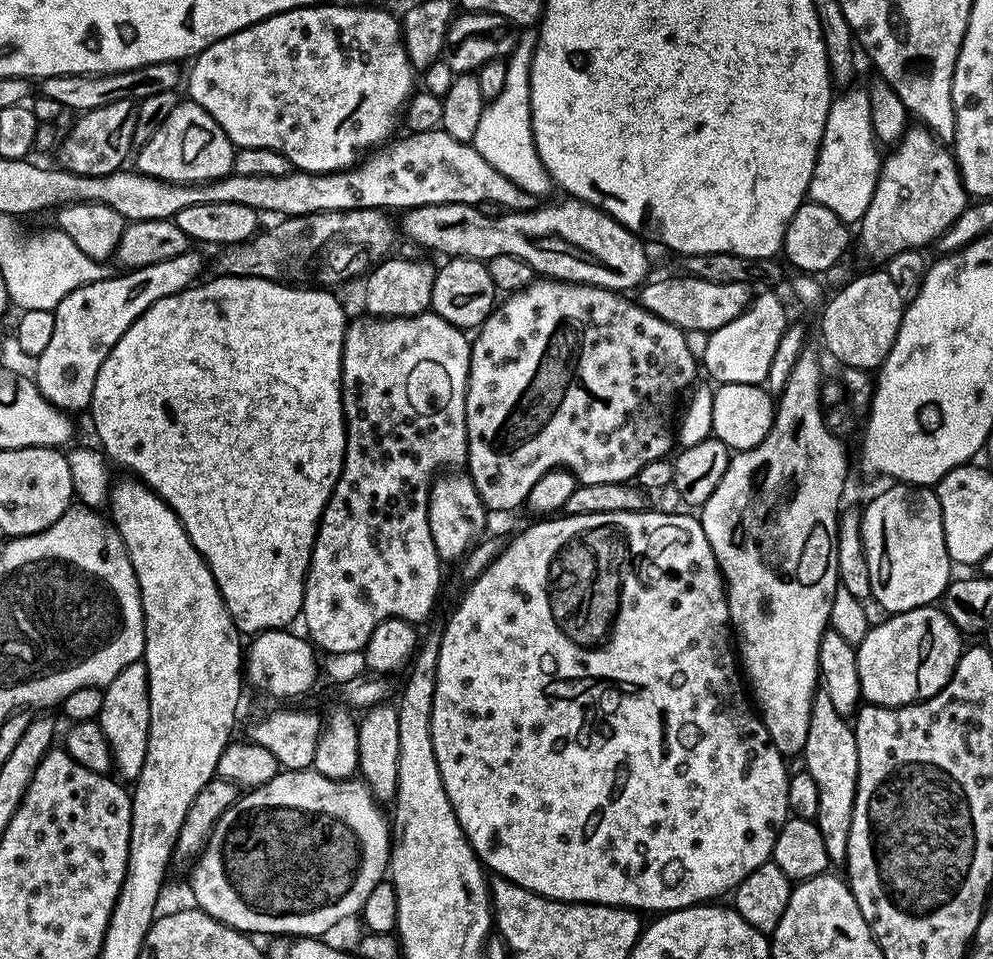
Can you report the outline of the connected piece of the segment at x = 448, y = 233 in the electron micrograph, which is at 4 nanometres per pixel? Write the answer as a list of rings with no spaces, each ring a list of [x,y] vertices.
[[[564,198],[561,204],[548,204],[545,208],[539,206],[533,207],[527,212],[509,212],[505,211],[503,214],[496,217],[486,217],[480,212],[479,207],[471,204],[435,204],[434,206],[418,206],[417,208],[409,208],[403,213],[404,228],[402,224],[402,232],[409,236],[416,244],[421,244],[424,248],[429,248],[432,252],[441,252],[441,257],[451,258],[454,256],[465,256],[471,260],[488,261],[490,258],[498,258],[498,254],[514,254],[514,258],[522,258],[522,262],[530,262],[530,266],[544,278],[551,278],[554,280],[563,280],[570,284],[593,284],[599,288],[612,288],[616,292],[627,293],[628,288],[633,290],[639,289],[641,285],[649,279],[648,273],[648,252],[644,249],[645,241],[636,233],[631,232],[629,228],[624,228],[615,220],[613,216],[608,216],[605,212],[593,206],[593,204],[585,204],[583,200],[575,198]]]

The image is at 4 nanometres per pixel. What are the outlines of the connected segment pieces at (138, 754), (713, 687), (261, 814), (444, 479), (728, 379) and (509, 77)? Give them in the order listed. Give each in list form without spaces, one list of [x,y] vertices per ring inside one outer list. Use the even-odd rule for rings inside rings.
[[[142,660],[131,663],[103,689],[104,701],[98,717],[100,729],[112,747],[112,762],[119,779],[134,782],[140,776],[146,762],[146,742],[150,726],[150,702],[148,701],[148,671]]]
[[[645,510],[645,511],[643,511],[643,512],[615,512],[615,513],[614,513],[614,514],[578,514],[578,515],[577,515],[577,516],[570,516],[570,515],[567,515],[567,514],[560,514],[560,515],[557,515],[557,516],[556,516],[556,517],[555,517],[555,518],[540,518],[540,519],[537,519],[537,520],[536,520],[536,521],[535,521],[535,522],[536,522],[536,523],[537,523],[537,524],[532,524],[532,525],[530,525],[530,526],[529,526],[529,528],[528,528],[528,529],[526,529],[526,530],[525,530],[525,532],[520,532],[520,533],[518,533],[518,534],[517,534],[517,536],[516,536],[516,537],[514,537],[514,538],[513,538],[513,540],[512,540],[512,541],[511,541],[511,540],[510,540],[510,539],[509,539],[509,540],[508,540],[508,541],[507,541],[507,543],[505,543],[505,545],[504,545],[504,549],[502,549],[502,551],[501,551],[501,552],[500,552],[500,553],[499,553],[499,554],[498,554],[498,558],[494,558],[494,562],[492,562],[492,563],[491,563],[491,564],[490,564],[490,566],[489,566],[489,567],[488,567],[488,568],[487,568],[487,569],[486,569],[486,571],[484,571],[484,572],[483,572],[483,574],[482,574],[482,575],[480,575],[480,577],[479,577],[479,578],[478,578],[478,579],[476,579],[476,580],[475,580],[475,581],[474,581],[474,582],[473,582],[473,583],[472,583],[472,584],[469,584],[469,585],[467,585],[467,588],[466,588],[466,591],[468,591],[468,593],[466,593],[466,594],[465,594],[465,596],[464,596],[464,597],[462,597],[462,598],[461,598],[461,600],[460,600],[460,605],[458,605],[458,606],[457,606],[457,608],[456,608],[456,609],[454,609],[454,610],[453,610],[453,612],[452,612],[452,617],[450,617],[450,618],[449,618],[449,620],[448,620],[448,625],[446,625],[446,626],[445,626],[445,628],[442,628],[442,631],[441,631],[441,632],[440,632],[440,649],[439,649],[439,650],[438,650],[438,678],[437,678],[437,679],[436,679],[436,685],[435,685],[435,686],[434,686],[434,710],[433,710],[433,711],[432,711],[432,721],[431,721],[431,722],[430,722],[430,730],[431,730],[431,731],[432,731],[432,737],[433,737],[433,738],[434,738],[434,758],[438,758],[438,770],[439,770],[439,771],[440,771],[440,773],[441,773],[441,774],[442,774],[442,786],[446,786],[446,798],[450,798],[450,806],[451,806],[451,807],[452,807],[452,809],[453,809],[453,810],[454,810],[454,814],[455,814],[455,815],[456,815],[456,817],[457,817],[457,818],[458,818],[458,822],[459,822],[459,823],[460,823],[460,825],[461,825],[461,826],[462,826],[462,830],[463,830],[463,831],[464,831],[464,837],[466,837],[466,838],[467,838],[467,839],[468,839],[468,841],[470,841],[470,843],[471,843],[471,844],[472,844],[472,849],[473,849],[473,850],[474,850],[474,851],[475,851],[475,852],[476,852],[476,854],[477,854],[477,856],[479,856],[479,857],[480,857],[480,859],[481,859],[481,861],[483,861],[483,863],[484,863],[484,864],[485,864],[485,865],[487,865],[487,867],[488,867],[488,868],[489,868],[489,869],[491,869],[491,871],[492,871],[492,868],[493,868],[493,870],[494,870],[494,871],[496,871],[496,873],[495,873],[495,875],[496,875],[496,876],[497,876],[497,877],[500,877],[500,878],[503,878],[503,879],[506,879],[506,880],[509,880],[509,881],[510,881],[510,882],[514,882],[514,883],[515,883],[515,884],[517,884],[517,885],[518,885],[518,886],[522,886],[522,887],[523,887],[523,888],[525,888],[525,889],[526,889],[526,890],[530,890],[530,891],[531,891],[531,892],[536,892],[536,893],[538,893],[538,894],[539,894],[539,896],[544,896],[544,897],[545,897],[545,898],[546,898],[546,899],[547,899],[547,900],[564,900],[564,901],[565,901],[565,902],[566,902],[566,903],[568,903],[568,904],[609,904],[609,905],[610,905],[610,906],[614,906],[614,907],[615,907],[615,908],[631,908],[631,909],[633,909],[633,910],[643,910],[643,911],[644,911],[644,912],[645,912],[645,913],[647,913],[647,912],[646,912],[646,911],[648,911],[648,912],[652,912],[652,913],[651,913],[651,914],[663,914],[663,913],[665,913],[665,912],[675,912],[675,911],[676,911],[676,909],[678,909],[678,908],[690,908],[690,907],[693,907],[693,906],[699,906],[699,905],[701,905],[701,904],[703,904],[703,903],[705,903],[705,902],[712,902],[712,901],[715,901],[715,900],[716,900],[716,899],[717,899],[717,898],[720,898],[720,897],[716,897],[716,896],[720,896],[720,895],[722,895],[722,894],[723,894],[723,892],[728,892],[728,893],[731,893],[731,892],[732,892],[732,891],[733,891],[733,890],[735,890],[735,889],[736,889],[736,888],[737,888],[737,886],[739,886],[739,885],[740,885],[740,884],[741,884],[741,883],[742,883],[742,882],[743,882],[743,880],[745,880],[745,879],[746,879],[746,878],[747,878],[747,877],[748,877],[748,876],[749,876],[749,875],[750,875],[750,873],[751,873],[751,872],[753,872],[753,871],[754,871],[754,870],[758,870],[758,866],[762,866],[762,865],[763,865],[763,864],[767,864],[767,863],[769,863],[769,860],[770,860],[770,857],[771,857],[771,854],[772,854],[772,851],[773,851],[773,850],[774,850],[774,842],[775,842],[775,841],[776,841],[776,839],[777,839],[777,838],[778,838],[778,834],[779,834],[779,833],[780,833],[780,828],[781,828],[781,826],[782,826],[782,825],[783,825],[783,824],[784,824],[784,822],[785,822],[785,820],[787,820],[787,819],[789,819],[789,816],[790,816],[790,813],[789,813],[789,811],[788,811],[788,777],[789,777],[789,775],[790,775],[790,768],[787,768],[787,766],[786,766],[786,765],[784,765],[784,764],[787,764],[787,763],[786,763],[786,760],[785,760],[785,757],[783,757],[783,756],[781,756],[781,755],[780,755],[780,751],[778,751],[778,749],[776,749],[776,747],[775,747],[775,746],[774,746],[774,742],[773,742],[773,741],[772,741],[772,739],[771,739],[771,738],[770,738],[770,734],[769,734],[769,733],[768,733],[768,731],[767,731],[767,730],[766,730],[766,726],[765,726],[765,725],[764,725],[764,721],[763,721],[763,720],[761,720],[761,719],[760,719],[760,717],[759,717],[759,715],[757,715],[757,713],[756,713],[756,712],[755,712],[755,711],[754,711],[754,708],[753,708],[753,705],[752,705],[752,704],[751,704],[751,703],[750,703],[750,700],[749,700],[749,697],[748,697],[748,696],[747,696],[747,695],[746,695],[746,688],[745,688],[745,685],[744,685],[744,684],[743,684],[743,683],[742,683],[742,676],[741,676],[741,673],[740,673],[740,672],[739,672],[739,671],[738,671],[738,656],[737,656],[737,653],[736,653],[736,652],[735,652],[735,651],[734,651],[734,632],[733,632],[733,629],[732,629],[732,628],[731,628],[731,627],[730,627],[730,621],[729,621],[729,619],[728,619],[728,593],[727,593],[727,591],[726,591],[726,585],[725,585],[725,583],[724,583],[724,577],[723,577],[723,576],[721,576],[721,574],[720,574],[720,567],[719,567],[719,566],[718,566],[718,562],[717,562],[717,561],[716,561],[716,559],[715,559],[715,558],[714,558],[714,550],[710,550],[710,542],[709,542],[709,541],[708,541],[708,539],[707,539],[707,538],[706,538],[706,530],[702,530],[702,526],[701,526],[701,525],[700,525],[700,522],[699,522],[699,519],[697,519],[697,517],[696,517],[696,516],[695,516],[695,515],[692,515],[692,516],[683,516],[683,514],[682,514],[682,513],[680,513],[680,512],[651,512],[651,510]]]
[[[280,770],[274,778],[270,778],[270,782],[266,782],[261,786],[261,788],[253,788],[251,790],[245,791],[243,795],[235,800],[235,802],[230,805],[225,812],[222,814],[222,818],[218,818],[218,822],[214,826],[214,830],[210,834],[207,844],[205,844],[204,849],[201,850],[198,859],[191,865],[192,868],[192,896],[194,899],[195,907],[199,908],[200,911],[210,914],[218,922],[222,922],[226,926],[238,929],[239,932],[245,934],[256,934],[252,932],[265,932],[268,938],[275,938],[278,936],[315,936],[317,938],[323,937],[324,932],[331,930],[335,924],[340,924],[343,920],[348,920],[351,916],[359,917],[364,911],[364,903],[366,898],[370,898],[370,890],[374,890],[374,886],[378,886],[386,876],[386,873],[390,868],[390,820],[386,815],[383,816],[380,813],[381,805],[378,803],[375,796],[368,789],[368,785],[364,783],[363,779],[353,778],[351,780],[331,780],[326,778],[322,774],[318,774],[314,770]]]
[[[448,470],[433,480],[428,491],[428,521],[430,538],[434,538],[434,550],[441,561],[463,561],[469,550],[485,535],[484,516],[486,509],[471,476],[460,470]]]
[[[764,290],[755,297],[748,309],[734,322],[726,322],[718,330],[710,333],[702,368],[721,384],[758,384],[763,385],[770,374],[770,362],[774,362],[774,350],[782,342],[782,334],[788,329],[790,317],[784,313],[784,304],[775,296],[775,291]]]
[[[524,30],[517,35],[516,45],[506,63],[506,87],[498,98],[487,101],[482,110],[482,119],[478,121],[478,134],[474,134],[472,144],[498,170],[498,174],[506,174],[514,186],[526,190],[534,198],[544,196],[553,191],[552,177],[548,175],[546,166],[538,158],[538,150],[534,142],[532,129],[532,111],[530,110],[530,70],[534,62],[537,33]]]

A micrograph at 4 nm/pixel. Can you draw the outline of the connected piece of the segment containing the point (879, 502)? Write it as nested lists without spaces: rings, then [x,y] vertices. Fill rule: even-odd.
[[[893,483],[892,488],[880,492],[865,508],[862,508],[860,525],[862,542],[866,550],[866,566],[870,570],[872,600],[880,603],[885,613],[895,614],[926,608],[935,605],[941,599],[948,583],[953,579],[954,565],[946,550],[946,538],[942,526],[942,506],[935,491],[928,486]]]

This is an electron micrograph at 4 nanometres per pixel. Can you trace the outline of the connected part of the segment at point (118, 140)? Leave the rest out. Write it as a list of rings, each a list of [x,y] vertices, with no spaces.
[[[115,100],[106,106],[77,115],[76,125],[68,132],[60,148],[59,167],[83,176],[108,176],[129,163],[134,152],[132,139],[138,122],[138,107],[130,100]]]

